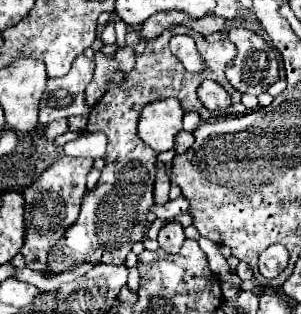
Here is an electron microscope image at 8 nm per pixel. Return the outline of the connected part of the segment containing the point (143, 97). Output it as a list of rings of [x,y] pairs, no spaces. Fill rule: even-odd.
[[[176,25],[166,29],[158,39],[148,41],[146,49],[140,57],[136,57],[134,69],[128,73],[126,81],[122,85],[108,85],[104,97],[92,107],[90,117],[88,117],[88,127],[86,131],[90,133],[104,133],[108,137],[108,149],[104,155],[104,167],[100,181],[96,183],[94,189],[86,191],[82,197],[82,211],[80,217],[68,231],[64,233],[64,241],[58,241],[52,251],[48,253],[48,265],[44,267],[44,275],[58,275],[64,271],[70,271],[78,263],[110,263],[110,265],[122,265],[126,261],[126,255],[132,251],[132,245],[142,241],[146,231],[148,231],[148,221],[146,215],[150,213],[150,207],[154,205],[154,181],[156,181],[156,151],[148,147],[140,137],[138,137],[138,119],[140,111],[144,105],[166,99],[166,97],[176,97],[182,103],[184,111],[200,111],[202,117],[208,117],[208,111],[196,97],[196,89],[204,79],[212,79],[220,83],[230,99],[234,101],[234,109],[240,107],[240,113],[246,111],[246,107],[240,103],[240,93],[228,83],[224,77],[224,67],[226,63],[236,55],[236,47],[228,41],[222,39],[218,43],[208,43],[204,35],[184,27]],[[186,33],[196,41],[196,47],[200,55],[208,63],[206,73],[188,73],[184,71],[182,63],[170,53],[168,41],[172,35]]]

